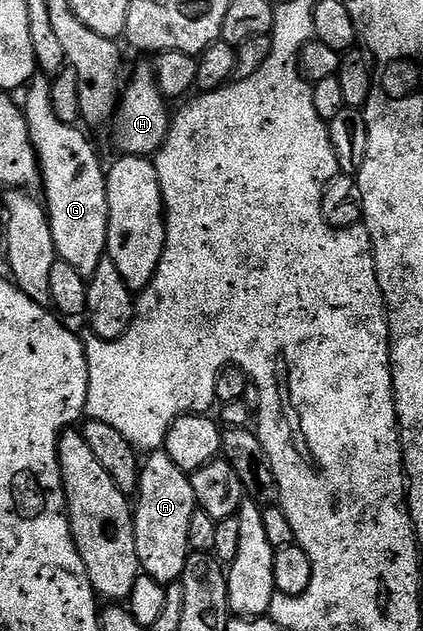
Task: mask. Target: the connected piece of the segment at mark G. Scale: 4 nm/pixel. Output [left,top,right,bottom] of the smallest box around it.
[23,74,110,277]

